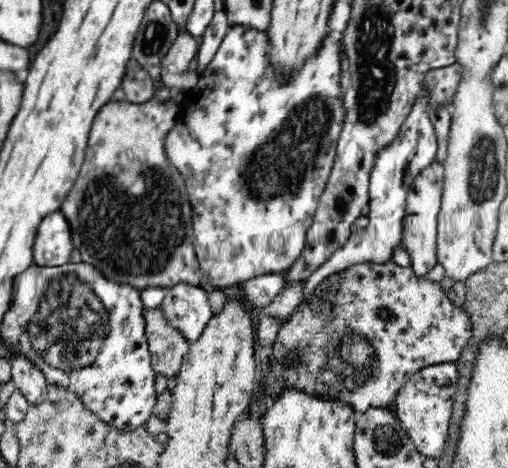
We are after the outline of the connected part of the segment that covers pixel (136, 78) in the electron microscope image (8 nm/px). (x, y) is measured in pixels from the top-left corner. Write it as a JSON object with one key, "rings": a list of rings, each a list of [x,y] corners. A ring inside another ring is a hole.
{"rings":[[[135,62],[128,65],[127,73],[122,79],[124,92],[126,93],[125,100],[130,104],[143,105],[149,103],[155,96],[154,83],[144,71],[144,67],[139,67]]]}

